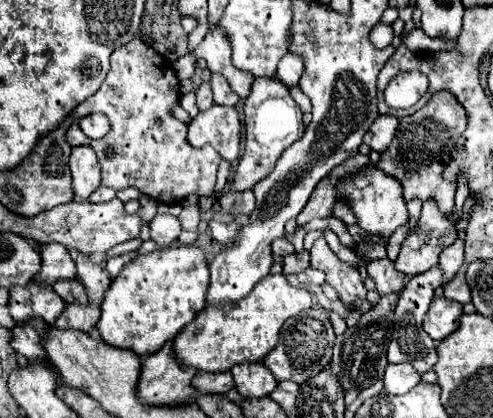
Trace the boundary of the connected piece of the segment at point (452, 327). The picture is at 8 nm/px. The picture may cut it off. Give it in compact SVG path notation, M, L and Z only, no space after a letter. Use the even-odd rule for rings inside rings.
M435 296L427 314L425 314L425 318L423 318L423 330L435 342L441 342L451 332L457 330L461 314L463 314L463 310L461 310L459 302L451 302L447 298L437 298Z

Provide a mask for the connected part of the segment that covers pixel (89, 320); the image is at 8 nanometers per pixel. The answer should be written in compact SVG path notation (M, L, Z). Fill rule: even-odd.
M67 304L59 320L55 322L57 328L73 328L81 332L91 332L99 320L99 304Z

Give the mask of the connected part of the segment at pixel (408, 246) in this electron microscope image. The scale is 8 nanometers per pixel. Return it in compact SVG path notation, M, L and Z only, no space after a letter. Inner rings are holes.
M425 200L423 202L423 210L419 216L419 226L417 230L411 230L409 236L403 240L399 256L395 260L395 268L407 276L415 276L421 272L427 272L429 268L439 264L439 254L443 252L443 248L447 248L449 244L453 244L457 240L457 228L453 222L449 222L449 216L443 214L439 210L439 206L435 204L435 200Z

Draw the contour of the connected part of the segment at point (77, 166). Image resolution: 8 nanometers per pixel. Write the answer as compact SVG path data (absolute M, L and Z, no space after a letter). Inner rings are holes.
M75 146L71 150L71 174L75 186L75 200L87 200L101 186L101 168L91 146Z

